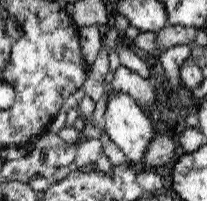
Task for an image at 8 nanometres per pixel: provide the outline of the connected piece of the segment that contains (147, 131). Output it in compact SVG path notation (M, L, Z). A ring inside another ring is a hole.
M109 91L104 113L105 132L126 156L126 162L139 169L152 139L160 135L155 122L144 114L130 94Z

